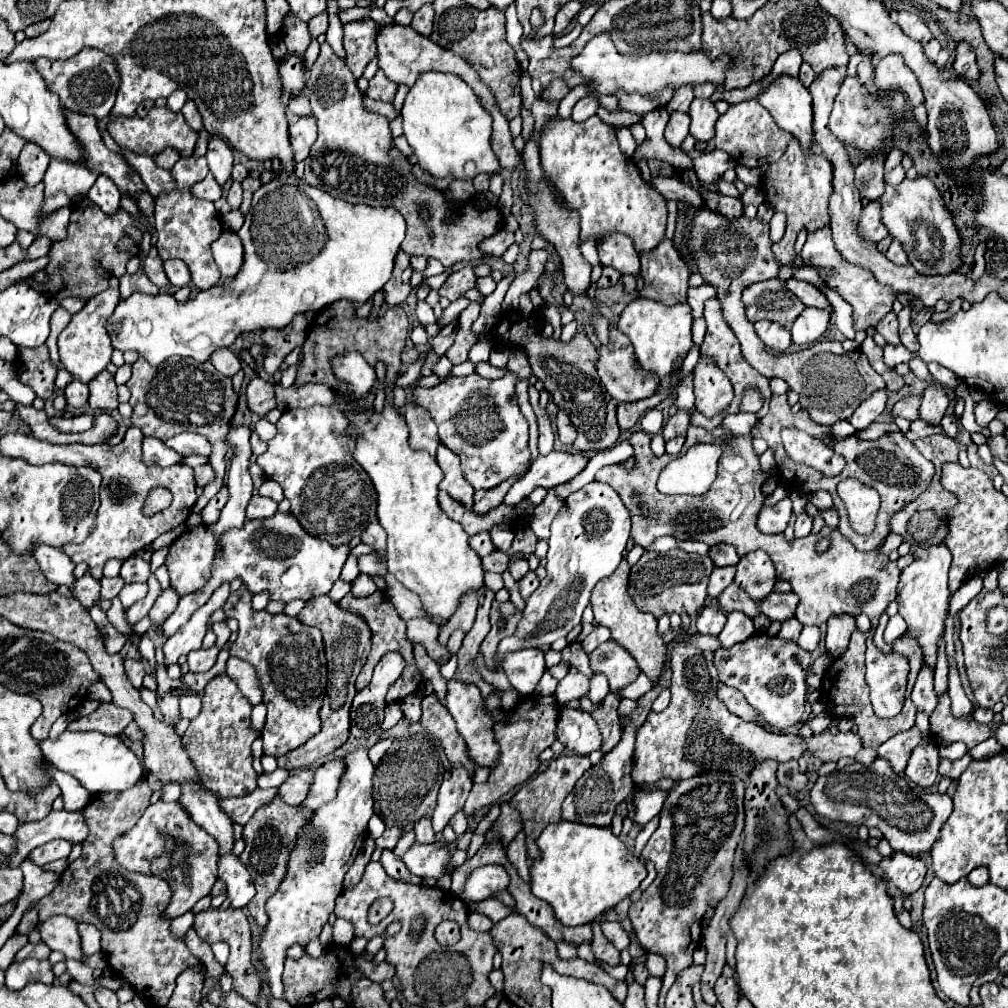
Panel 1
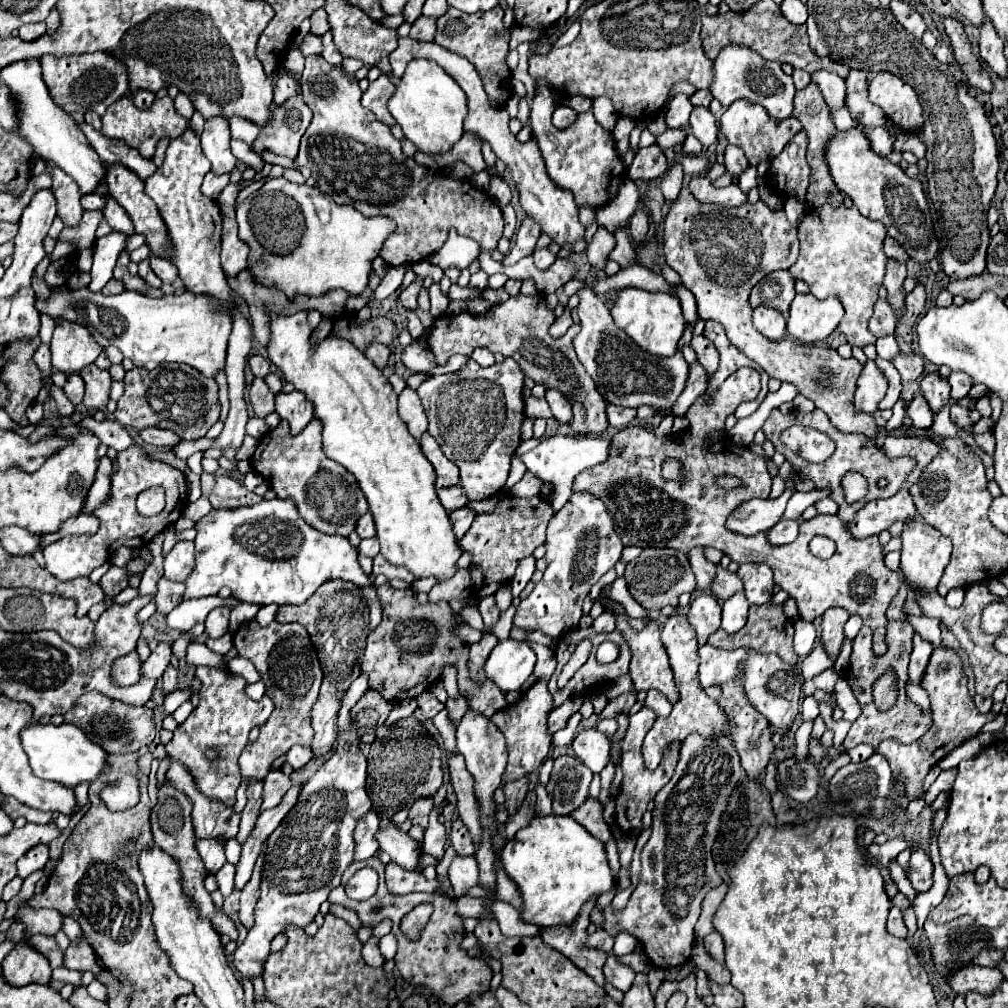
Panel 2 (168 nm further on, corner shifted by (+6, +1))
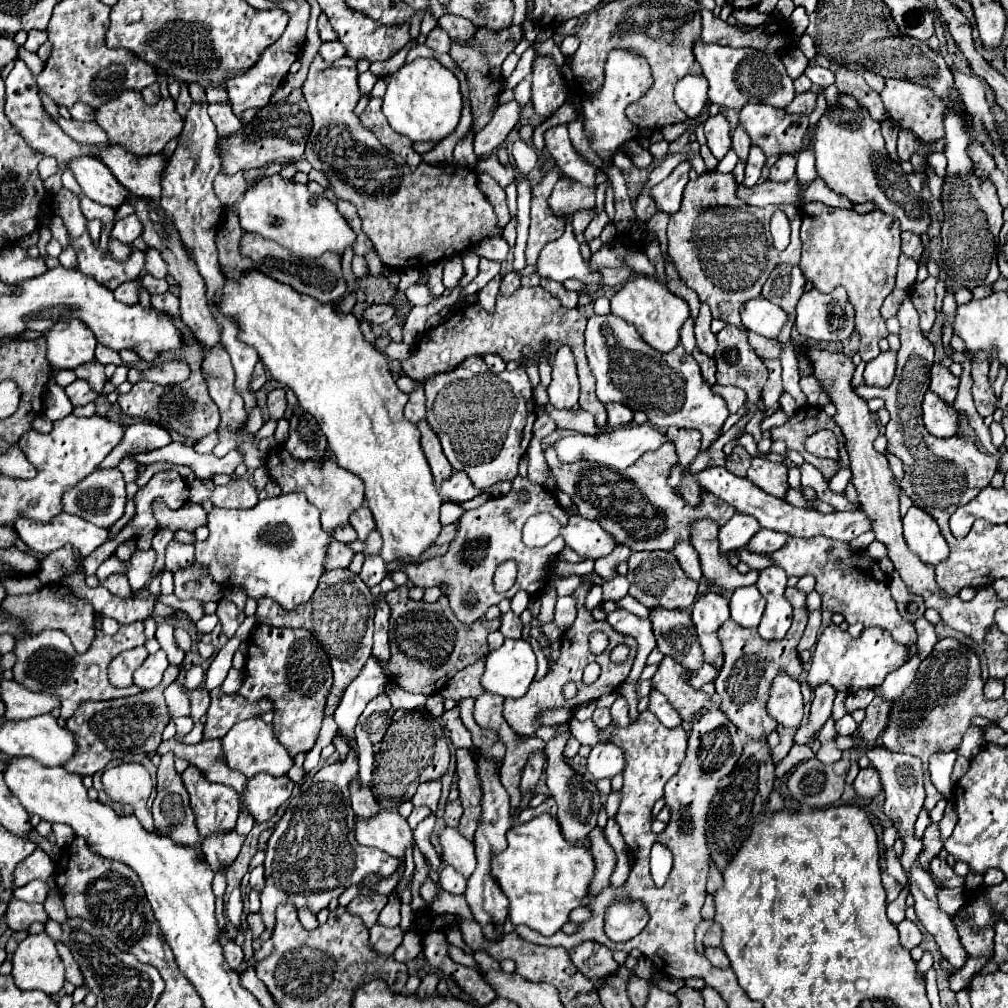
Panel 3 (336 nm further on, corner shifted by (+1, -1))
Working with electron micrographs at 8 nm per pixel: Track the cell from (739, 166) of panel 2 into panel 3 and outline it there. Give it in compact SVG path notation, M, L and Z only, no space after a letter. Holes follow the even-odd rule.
M739 124L739 126L735 128L735 132L733 132L733 150L735 150L735 154L737 154L741 160L745 160L747 154L749 154L749 146L751 146L751 140L749 140L747 132L743 130L743 126Z

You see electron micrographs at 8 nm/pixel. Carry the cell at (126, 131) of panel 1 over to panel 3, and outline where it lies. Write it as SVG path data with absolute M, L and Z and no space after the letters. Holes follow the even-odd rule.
M129 90L129 92L123 92L119 98L115 100L109 100L107 104L103 104L101 108L95 110L95 122L105 130L107 138L111 144L125 144L125 148L129 152L135 152L137 156L147 156L147 154L155 154L155 152L161 152L163 146L171 140L171 138L177 138L183 130L183 118L177 114L175 110L175 104L173 100L165 100L161 98L157 104L145 104L141 92L137 90Z

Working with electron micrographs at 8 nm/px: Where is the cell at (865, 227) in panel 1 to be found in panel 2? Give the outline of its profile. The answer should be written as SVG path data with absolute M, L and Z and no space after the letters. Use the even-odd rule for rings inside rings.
M822 206L818 210L808 210L798 226L800 256L796 264L788 268L792 278L804 280L810 286L810 294L819 300L828 296L840 298L846 314L840 320L838 330L848 338L850 344L860 348L876 342L876 338L868 332L868 320L872 318L886 270L886 254L882 252L884 238L886 228L880 222L862 216L856 206Z

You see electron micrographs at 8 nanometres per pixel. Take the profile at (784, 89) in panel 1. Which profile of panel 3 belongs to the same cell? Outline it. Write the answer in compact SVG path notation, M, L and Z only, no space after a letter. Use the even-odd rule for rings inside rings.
M701 38L695 40L693 54L709 80L709 100L723 108L743 108L749 102L785 108L795 96L793 80L787 76L779 54L753 48L723 48L719 44L705 44Z

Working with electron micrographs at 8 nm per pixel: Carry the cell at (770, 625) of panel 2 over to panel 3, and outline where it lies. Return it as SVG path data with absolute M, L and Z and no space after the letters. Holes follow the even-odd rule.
M789 586L785 590L785 596L793 606L793 624L783 640L763 640L757 628L743 628L733 620L727 620L719 628L725 662L719 676L715 678L715 688L717 688L717 694L721 696L721 710L729 716L731 722L737 724L737 728L745 736L769 736L771 732L775 732L777 722L767 714L767 700L769 700L773 678L779 672L785 672L791 678L799 680L803 672L803 664L797 656L797 644L807 624L807 606L805 606L807 594L797 586L793 588Z

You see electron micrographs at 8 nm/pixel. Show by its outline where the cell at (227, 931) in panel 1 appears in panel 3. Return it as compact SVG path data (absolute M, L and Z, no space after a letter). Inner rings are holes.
M169 752L161 758L161 764L157 768L157 796L155 796L153 808L151 808L153 818L155 818L155 828L159 834L167 834L171 840L185 844L185 846L193 846L199 850L201 840L199 840L199 832L195 832L195 816L191 812L191 806L189 806L189 794L183 786L181 776L175 772L173 762L175 762L173 752Z

